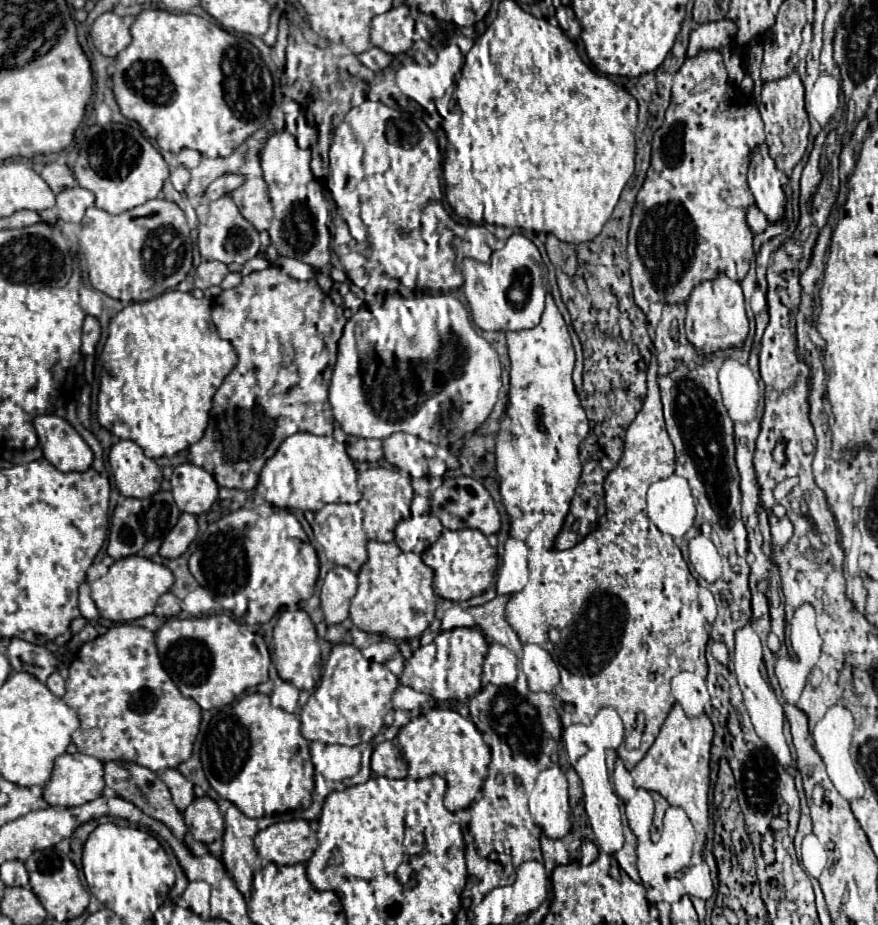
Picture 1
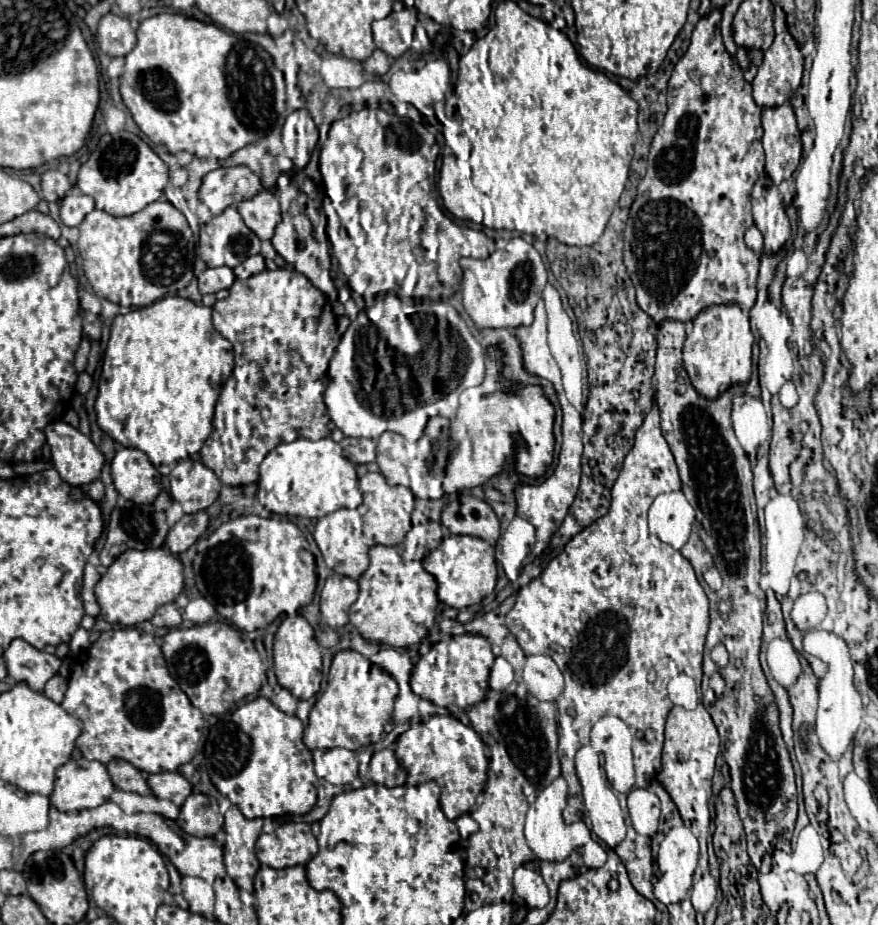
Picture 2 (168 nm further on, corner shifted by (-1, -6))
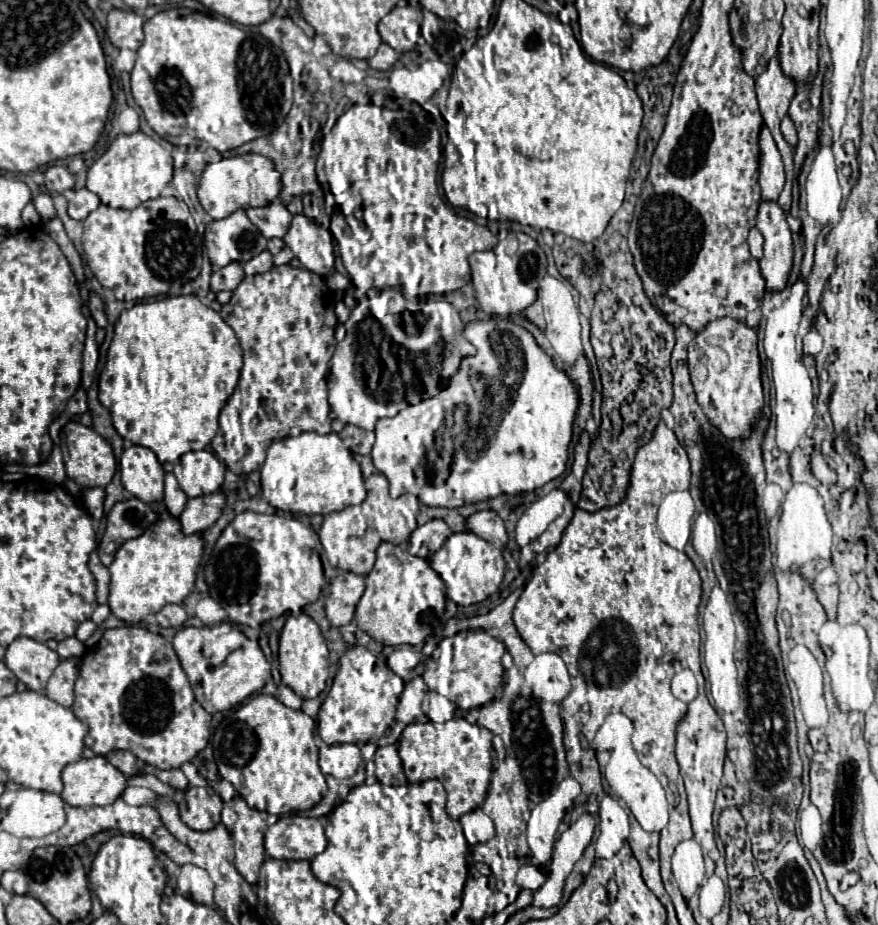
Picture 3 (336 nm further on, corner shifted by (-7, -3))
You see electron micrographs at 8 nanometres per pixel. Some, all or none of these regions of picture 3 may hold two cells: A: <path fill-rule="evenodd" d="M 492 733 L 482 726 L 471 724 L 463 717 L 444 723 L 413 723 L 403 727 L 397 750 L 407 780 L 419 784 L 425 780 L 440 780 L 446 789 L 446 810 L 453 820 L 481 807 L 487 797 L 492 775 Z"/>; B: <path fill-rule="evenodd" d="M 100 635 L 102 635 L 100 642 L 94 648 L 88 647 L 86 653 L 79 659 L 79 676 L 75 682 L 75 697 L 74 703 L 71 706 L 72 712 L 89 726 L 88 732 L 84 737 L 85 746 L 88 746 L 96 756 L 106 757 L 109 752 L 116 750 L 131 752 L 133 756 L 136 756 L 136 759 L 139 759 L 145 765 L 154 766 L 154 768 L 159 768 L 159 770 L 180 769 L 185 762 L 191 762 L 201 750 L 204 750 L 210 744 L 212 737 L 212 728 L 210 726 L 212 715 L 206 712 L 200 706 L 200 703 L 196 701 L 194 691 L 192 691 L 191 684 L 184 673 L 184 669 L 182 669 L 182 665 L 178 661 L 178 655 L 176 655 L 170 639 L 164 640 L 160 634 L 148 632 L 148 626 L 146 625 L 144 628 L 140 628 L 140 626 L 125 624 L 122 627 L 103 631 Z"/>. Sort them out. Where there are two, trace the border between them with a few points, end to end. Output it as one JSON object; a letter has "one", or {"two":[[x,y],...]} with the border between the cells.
{"A":"one","B":"one"}

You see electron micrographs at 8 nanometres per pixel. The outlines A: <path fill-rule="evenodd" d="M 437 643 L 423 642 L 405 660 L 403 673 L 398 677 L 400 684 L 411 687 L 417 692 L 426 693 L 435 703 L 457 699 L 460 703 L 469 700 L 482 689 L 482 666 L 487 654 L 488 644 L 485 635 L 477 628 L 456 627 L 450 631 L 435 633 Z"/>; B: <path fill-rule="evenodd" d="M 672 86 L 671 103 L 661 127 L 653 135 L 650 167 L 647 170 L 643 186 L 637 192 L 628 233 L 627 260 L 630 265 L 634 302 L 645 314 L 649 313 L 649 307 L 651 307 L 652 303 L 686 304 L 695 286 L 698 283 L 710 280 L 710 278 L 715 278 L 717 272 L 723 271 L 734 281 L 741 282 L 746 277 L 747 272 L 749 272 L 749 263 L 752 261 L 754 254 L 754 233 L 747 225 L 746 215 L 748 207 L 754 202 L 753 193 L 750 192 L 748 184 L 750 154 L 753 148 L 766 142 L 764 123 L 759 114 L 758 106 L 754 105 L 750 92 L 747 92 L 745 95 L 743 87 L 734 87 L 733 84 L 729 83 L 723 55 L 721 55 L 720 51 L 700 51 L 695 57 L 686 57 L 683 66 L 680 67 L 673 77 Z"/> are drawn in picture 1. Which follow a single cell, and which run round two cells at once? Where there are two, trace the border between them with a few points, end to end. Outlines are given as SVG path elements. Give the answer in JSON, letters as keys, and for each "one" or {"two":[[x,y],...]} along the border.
{"A":"one","B":"one"}

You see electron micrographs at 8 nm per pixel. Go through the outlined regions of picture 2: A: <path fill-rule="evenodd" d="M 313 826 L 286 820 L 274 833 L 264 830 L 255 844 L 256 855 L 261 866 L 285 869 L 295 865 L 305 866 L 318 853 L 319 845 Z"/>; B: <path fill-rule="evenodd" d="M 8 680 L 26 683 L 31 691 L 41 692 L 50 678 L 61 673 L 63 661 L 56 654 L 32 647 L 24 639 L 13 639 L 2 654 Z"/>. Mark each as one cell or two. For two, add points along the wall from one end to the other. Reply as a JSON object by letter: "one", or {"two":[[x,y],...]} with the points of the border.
{"A":"one","B":"one"}

